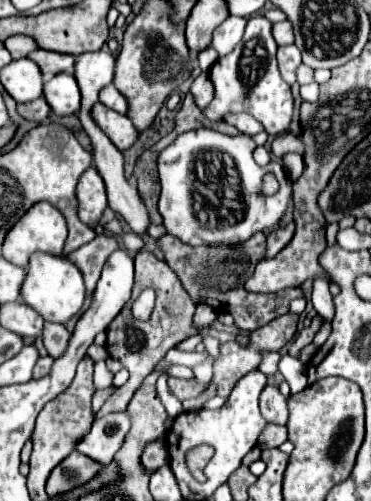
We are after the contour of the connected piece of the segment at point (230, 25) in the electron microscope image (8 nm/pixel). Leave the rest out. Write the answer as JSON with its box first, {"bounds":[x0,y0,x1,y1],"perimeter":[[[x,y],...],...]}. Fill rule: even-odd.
{"bounds":[212,16,246,56],"perimeter":[[[230,16],[230,18],[226,18],[226,20],[214,30],[212,46],[218,50],[220,56],[228,54],[228,52],[242,40],[244,26],[246,26],[246,18]]]}

